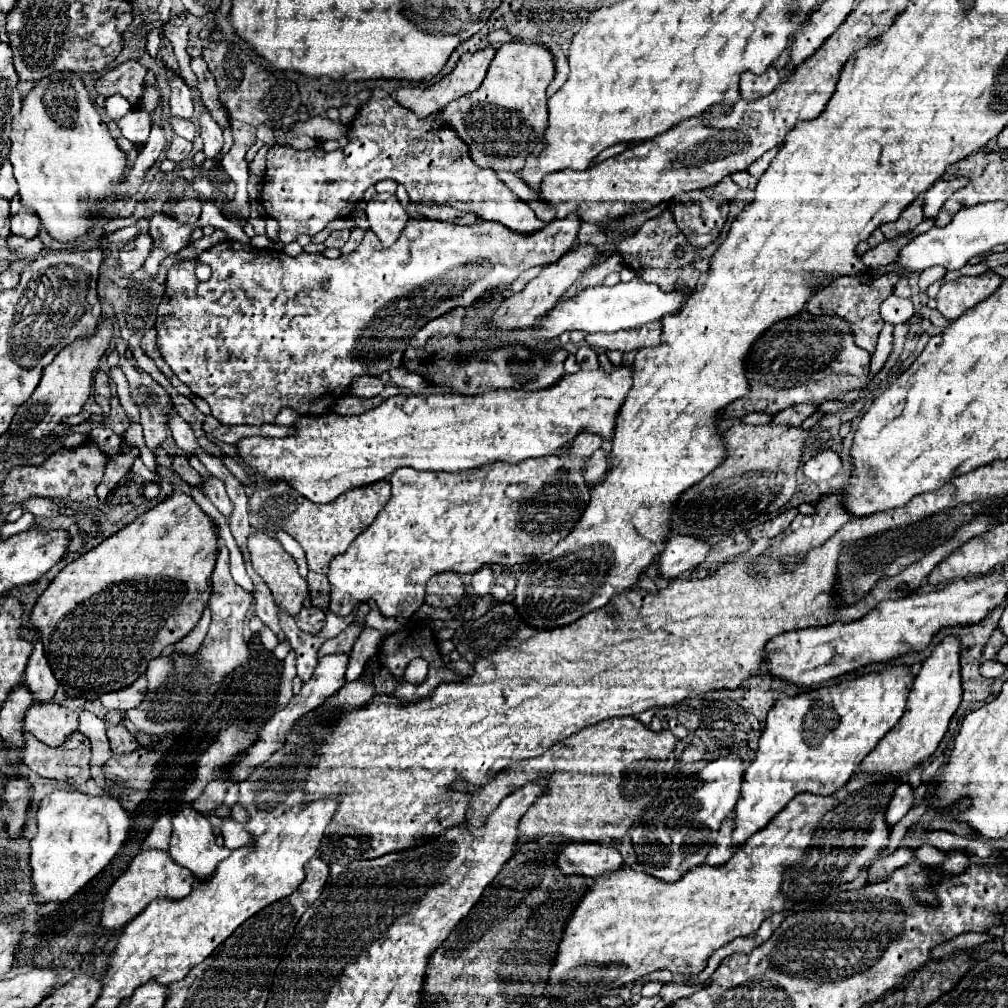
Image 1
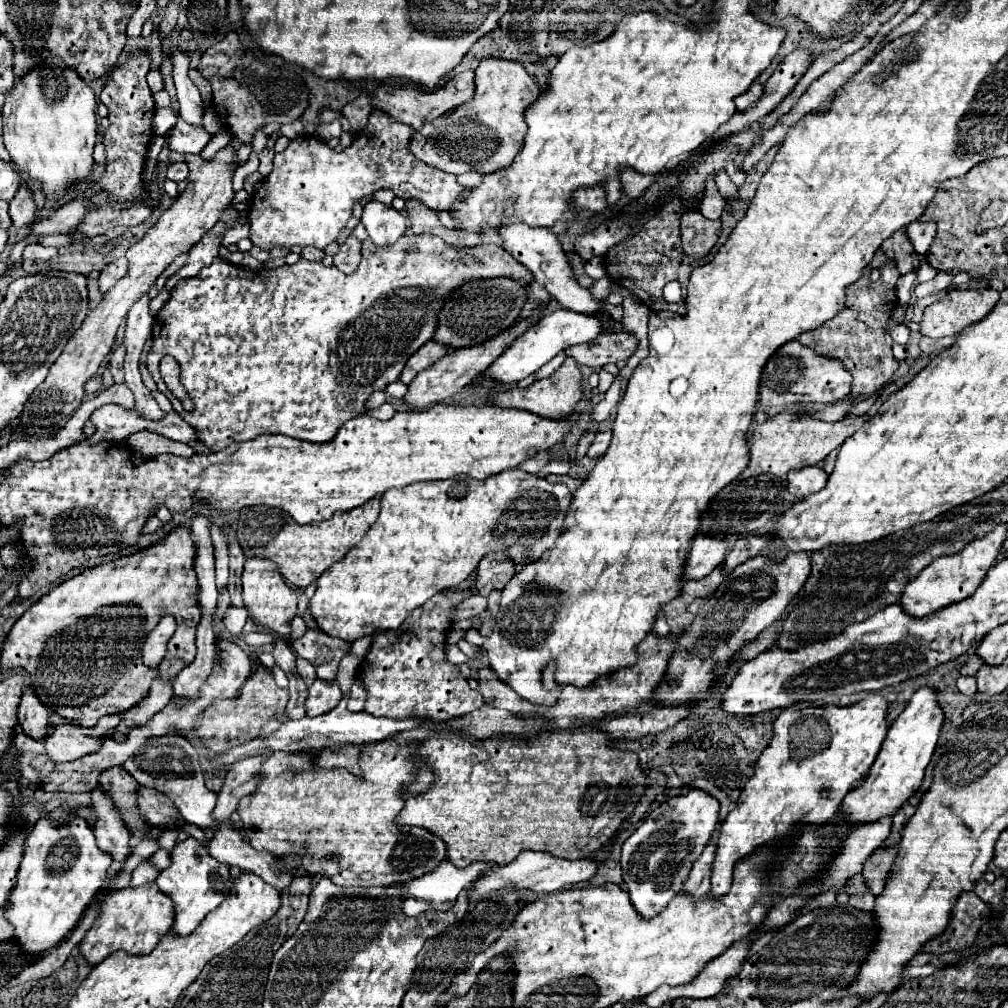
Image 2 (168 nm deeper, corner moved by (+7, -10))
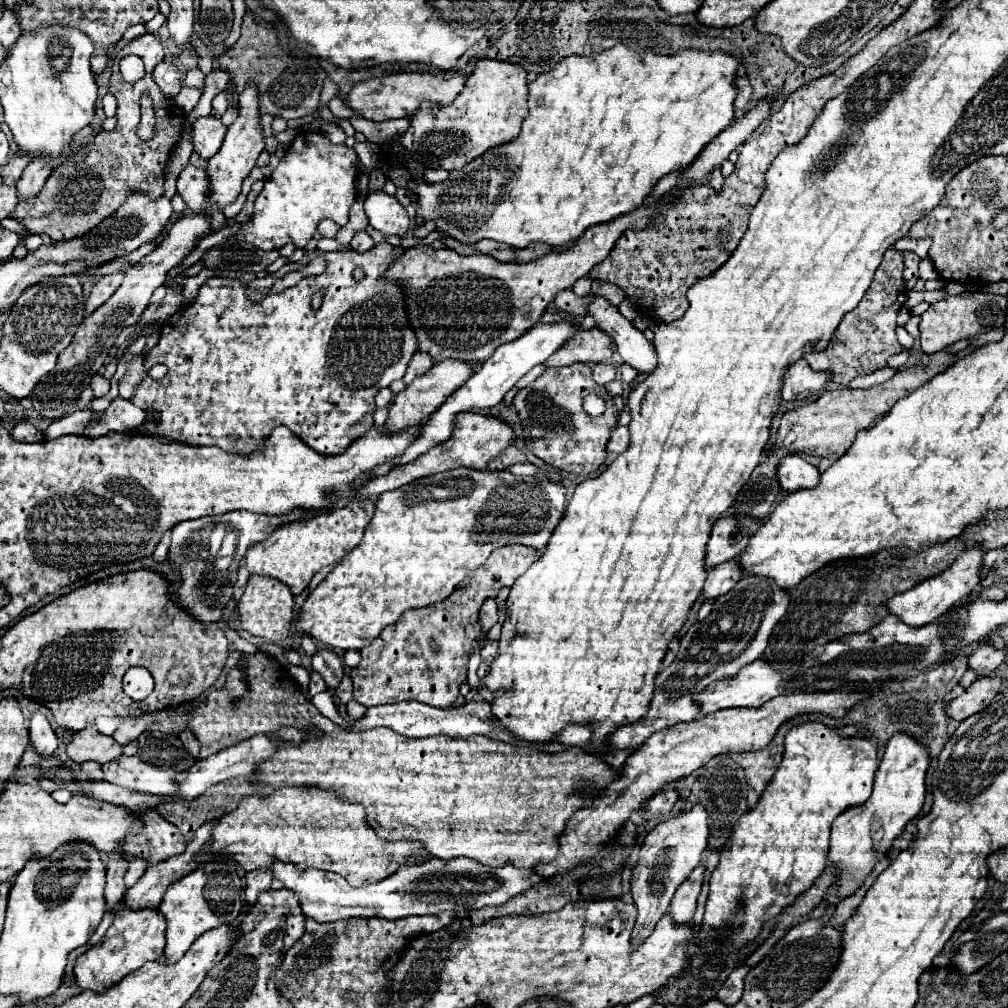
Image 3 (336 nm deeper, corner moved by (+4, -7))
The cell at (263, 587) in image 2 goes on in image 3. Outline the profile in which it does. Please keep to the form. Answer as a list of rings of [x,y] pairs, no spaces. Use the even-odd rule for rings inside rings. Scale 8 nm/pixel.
[[[250,575],[248,585],[244,589],[242,599],[238,601],[238,615],[240,619],[234,621],[236,629],[244,629],[250,635],[274,641],[280,645],[290,633],[290,625],[294,621],[294,597],[292,591],[278,579],[270,577],[260,577],[260,575]]]

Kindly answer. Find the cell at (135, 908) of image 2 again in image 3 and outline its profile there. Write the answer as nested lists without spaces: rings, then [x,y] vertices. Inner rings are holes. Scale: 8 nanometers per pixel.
[[[128,907],[120,909],[114,917],[114,923],[106,931],[106,937],[76,959],[74,975],[76,975],[78,987],[80,989],[92,989],[92,991],[104,991],[106,987],[110,987],[112,983],[118,983],[122,977],[126,977],[134,969],[140,969],[144,963],[156,961],[164,953],[164,933],[166,933],[166,917],[158,909],[150,909],[150,907],[142,907],[138,911],[128,909]]]

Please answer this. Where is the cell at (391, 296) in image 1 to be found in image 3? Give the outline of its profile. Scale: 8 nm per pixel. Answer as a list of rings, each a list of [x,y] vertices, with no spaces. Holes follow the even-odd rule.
[[[378,243],[374,245],[370,251],[366,253],[354,253],[354,251],[342,251],[342,253],[324,253],[322,251],[322,257],[326,259],[326,271],[320,273],[320,275],[310,275],[310,277],[304,277],[298,285],[294,287],[288,287],[284,289],[282,293],[272,293],[272,285],[282,279],[288,271],[296,271],[296,269],[302,269],[310,259],[318,257],[320,255],[320,249],[316,251],[310,251],[304,255],[302,261],[294,263],[294,265],[288,265],[276,273],[268,273],[266,277],[260,277],[260,279],[254,279],[252,283],[244,283],[240,279],[232,279],[232,277],[208,277],[204,281],[204,285],[198,289],[198,297],[184,305],[178,313],[174,313],[168,321],[164,321],[162,329],[160,329],[160,341],[154,349],[148,351],[146,359],[144,359],[144,367],[146,371],[152,369],[154,365],[166,365],[168,367],[168,373],[166,377],[162,379],[152,379],[152,377],[144,377],[142,383],[138,385],[134,397],[130,399],[134,405],[138,405],[140,409],[148,409],[148,407],[154,407],[162,413],[160,417],[160,423],[158,423],[158,429],[156,433],[158,435],[164,435],[172,441],[180,441],[180,443],[188,443],[188,445],[218,445],[222,447],[224,451],[230,451],[230,453],[250,453],[254,449],[258,449],[262,445],[262,439],[270,435],[270,431],[276,427],[276,425],[286,425],[292,433],[296,433],[306,445],[310,445],[314,451],[318,453],[324,453],[324,455],[338,455],[342,453],[354,439],[358,439],[360,435],[364,435],[368,429],[372,429],[374,421],[372,421],[372,413],[376,409],[376,403],[374,403],[374,395],[378,393],[378,389],[382,387],[388,387],[392,381],[396,379],[402,379],[404,373],[406,373],[406,367],[408,367],[408,361],[412,359],[412,355],[418,351],[418,339],[414,335],[414,329],[410,327],[408,323],[408,315],[406,315],[406,299],[404,299],[404,287],[398,283],[398,281],[388,281],[384,279],[384,273],[390,269],[390,263],[394,263],[394,259],[402,257],[406,253],[404,247],[396,247],[396,245],[390,245],[390,243]],[[354,269],[362,269],[364,271],[364,277],[360,281],[354,279]],[[248,291],[260,291],[264,293],[264,299],[262,301],[252,301],[248,297]],[[314,293],[322,293],[322,307],[320,309],[314,309],[312,307],[312,295]]]

